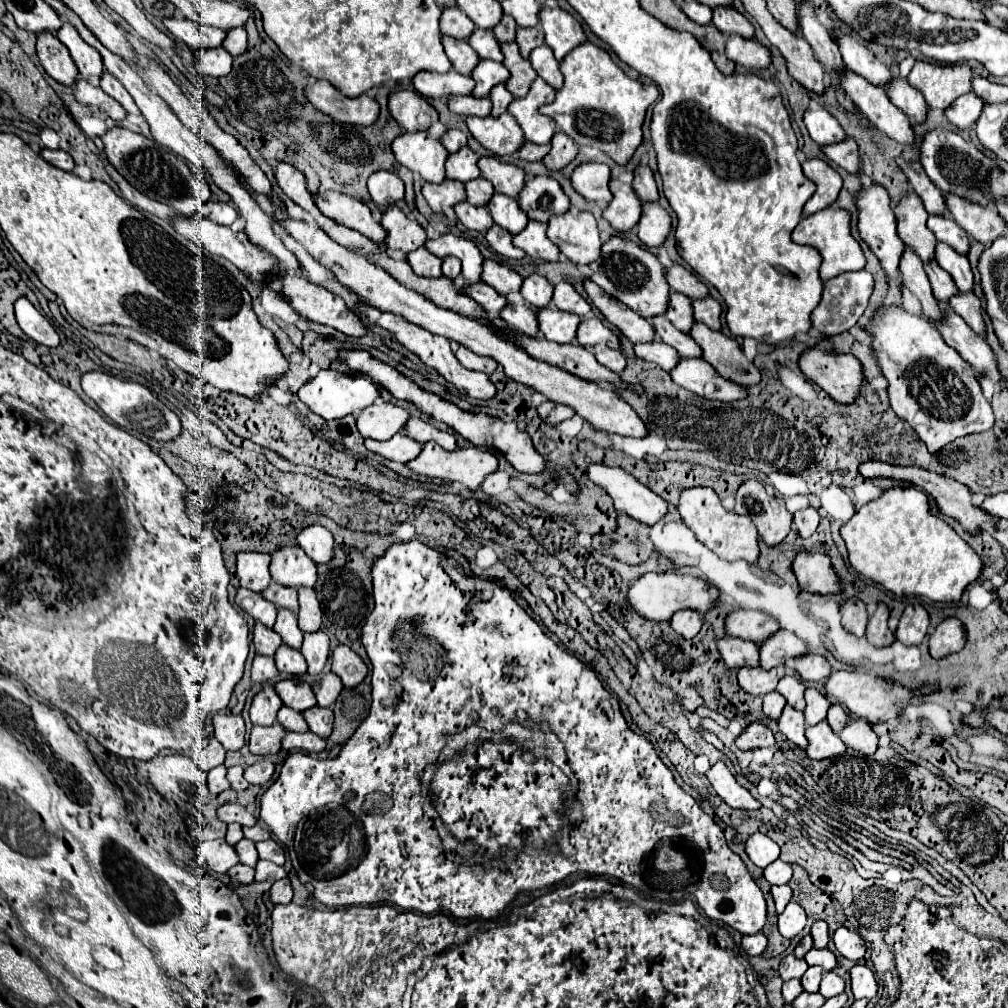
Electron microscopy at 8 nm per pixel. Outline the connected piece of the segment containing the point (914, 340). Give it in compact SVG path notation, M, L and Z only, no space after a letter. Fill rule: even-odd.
M882 304L864 330L872 336L876 360L888 380L892 410L918 432L920 440L932 454L942 452L944 446L952 444L960 436L986 432L994 426L992 406L984 398L974 370L954 348L944 344L940 332L928 318L914 316L896 304ZM930 368L934 368L940 376L950 374L950 378L946 382L938 382L930 376Z

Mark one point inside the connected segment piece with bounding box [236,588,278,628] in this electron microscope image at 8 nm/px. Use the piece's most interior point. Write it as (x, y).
(262, 610)

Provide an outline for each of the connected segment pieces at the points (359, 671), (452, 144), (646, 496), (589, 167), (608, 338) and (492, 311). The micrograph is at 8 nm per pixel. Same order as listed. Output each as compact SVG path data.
M340 644L332 654L332 672L340 676L346 688L354 688L366 678L368 666L350 646Z
M450 128L442 134L440 142L446 146L448 152L458 152L464 144L466 144L466 134L462 130L456 130L456 128Z
M590 464L588 476L592 482L602 486L610 498L614 500L614 506L628 514L630 518L654 526L660 522L668 512L668 502L654 494L650 488L640 484L632 474L628 474L622 468L608 468L604 464Z
M584 162L578 164L570 176L574 190L594 202L610 202L612 192L608 188L610 182L610 168L598 162Z
M596 316L582 320L578 324L578 332L576 332L576 340L580 346L596 346L596 344L606 344L610 348L620 348L620 340L618 336L606 328Z
M480 282L480 284L470 284L470 286L462 286L460 292L464 292L466 296L472 296L472 300L476 300L486 312L488 316L498 316L498 312L502 310L502 306L506 306L506 298L500 296L494 288L490 288L488 284Z

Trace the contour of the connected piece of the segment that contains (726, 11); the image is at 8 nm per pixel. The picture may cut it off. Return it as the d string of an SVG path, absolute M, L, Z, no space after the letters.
M732 6L714 8L712 22L722 34L740 34L744 38L754 38L754 26Z

